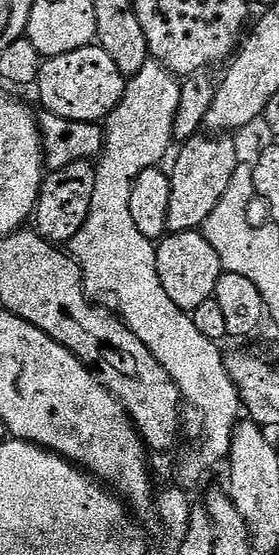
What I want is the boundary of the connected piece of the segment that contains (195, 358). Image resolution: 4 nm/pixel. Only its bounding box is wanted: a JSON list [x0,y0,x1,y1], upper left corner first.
[68,61,243,488]

